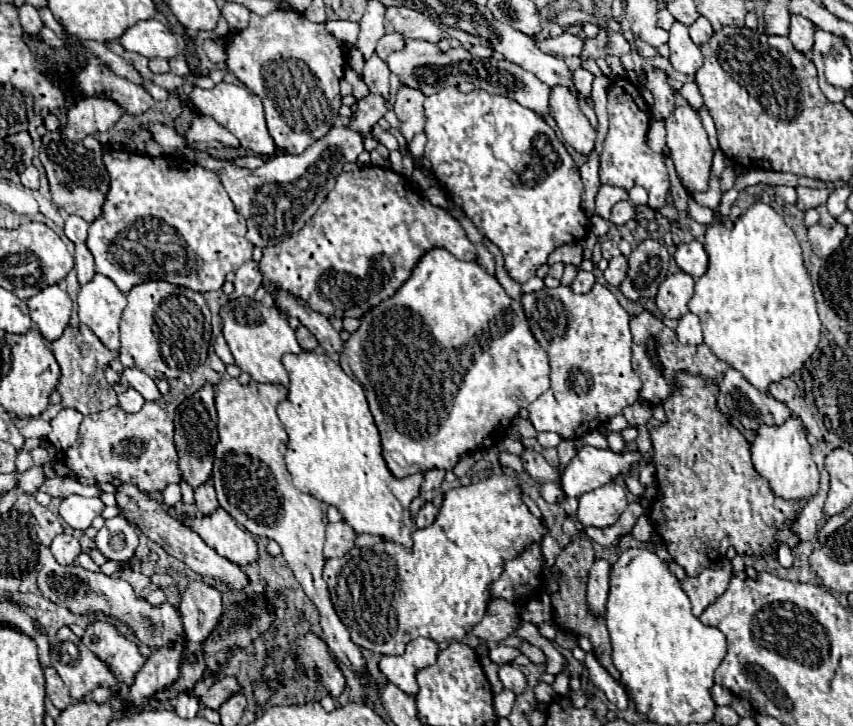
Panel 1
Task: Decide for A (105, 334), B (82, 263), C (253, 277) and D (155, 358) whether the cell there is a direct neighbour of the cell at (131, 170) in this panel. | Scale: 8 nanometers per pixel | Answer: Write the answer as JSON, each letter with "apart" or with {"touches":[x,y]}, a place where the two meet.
{"A":{"touches":[112,281]},"B":{"touches":[91,255]},"C":{"touches":[241,264]},"D":{"touches":[165,281]}}

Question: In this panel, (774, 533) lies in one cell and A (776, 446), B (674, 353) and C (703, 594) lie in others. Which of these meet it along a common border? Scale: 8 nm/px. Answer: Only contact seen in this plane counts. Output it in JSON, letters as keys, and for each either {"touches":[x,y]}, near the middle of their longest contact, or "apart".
{"A":{"touches":[768,481]},"B":{"touches":[689,373]},"C":{"touches":[701,572]}}

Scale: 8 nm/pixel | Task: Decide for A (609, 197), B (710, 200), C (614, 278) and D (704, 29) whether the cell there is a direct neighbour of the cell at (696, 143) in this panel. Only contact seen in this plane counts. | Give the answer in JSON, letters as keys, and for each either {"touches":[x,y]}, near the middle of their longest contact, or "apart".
{"A":"apart","B":{"touches":[704,189]},"C":"apart","D":"apart"}

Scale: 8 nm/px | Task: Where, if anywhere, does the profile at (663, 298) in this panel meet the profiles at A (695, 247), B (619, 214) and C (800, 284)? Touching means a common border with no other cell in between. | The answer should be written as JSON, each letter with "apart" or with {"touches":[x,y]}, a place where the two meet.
{"A":{"touches":[686,273]},"B":"apart","C":{"touches":[691,296]}}

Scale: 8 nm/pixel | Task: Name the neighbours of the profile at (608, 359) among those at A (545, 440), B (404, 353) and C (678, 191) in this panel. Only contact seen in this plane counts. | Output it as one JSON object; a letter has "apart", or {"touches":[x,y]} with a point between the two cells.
{"A":{"touches":[552,431]},"B":{"touches":[541,347]},"C":"apart"}

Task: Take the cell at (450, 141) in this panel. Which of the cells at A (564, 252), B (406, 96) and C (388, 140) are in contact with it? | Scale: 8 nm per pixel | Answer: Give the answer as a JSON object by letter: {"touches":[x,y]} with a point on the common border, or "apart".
{"A":{"touches":[559,246]},"B":{"touches":[424,112]},"C":"apart"}

